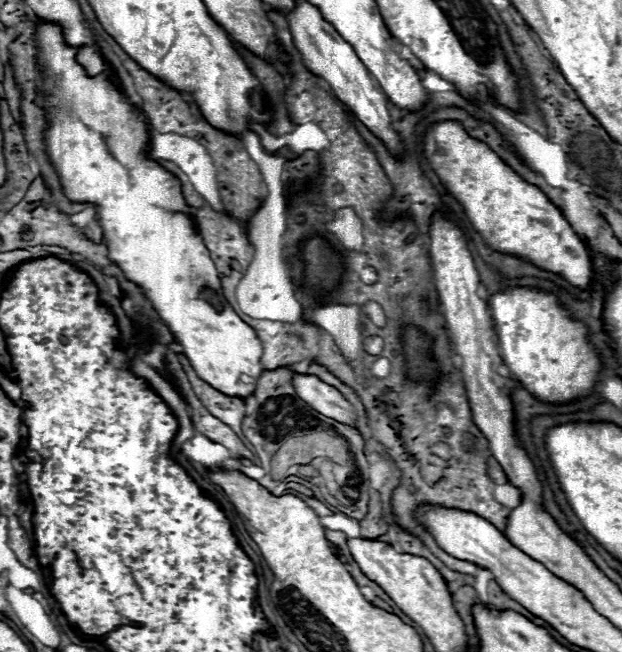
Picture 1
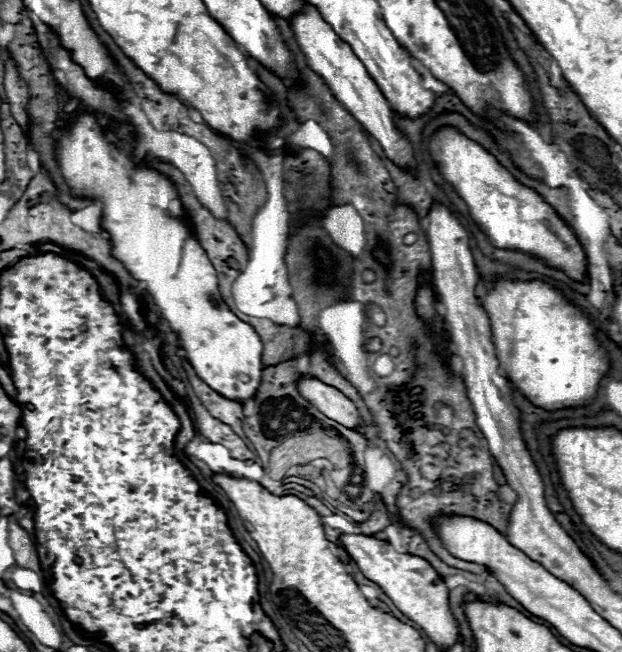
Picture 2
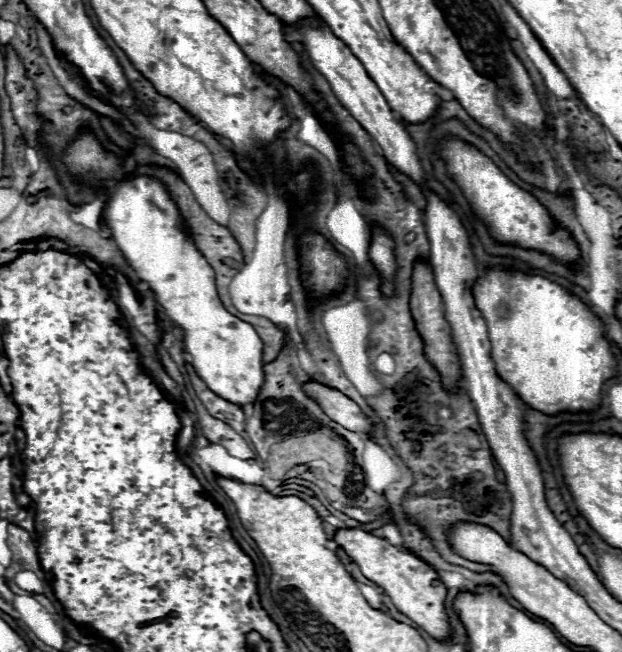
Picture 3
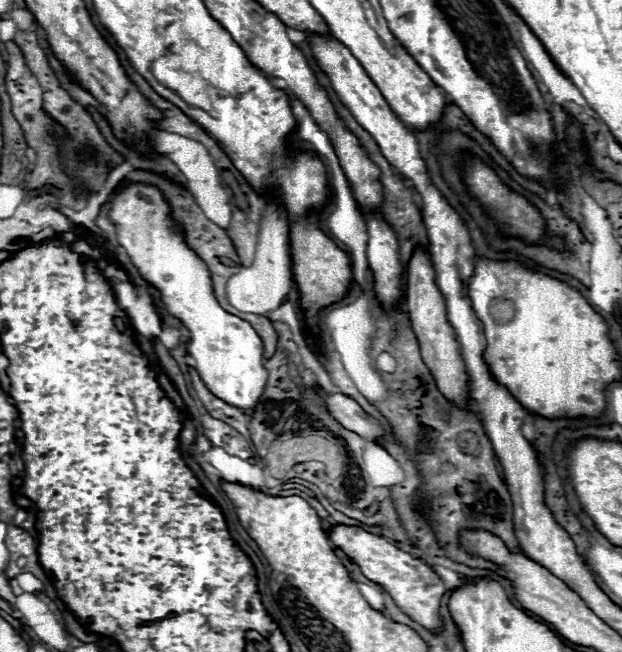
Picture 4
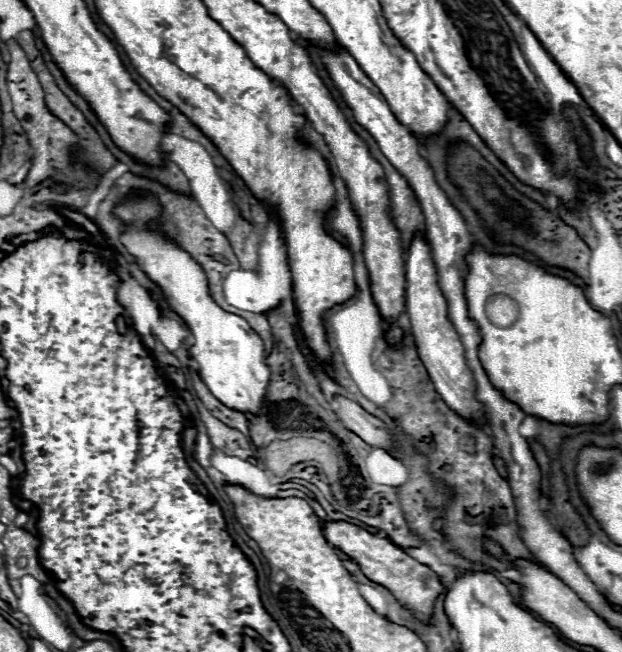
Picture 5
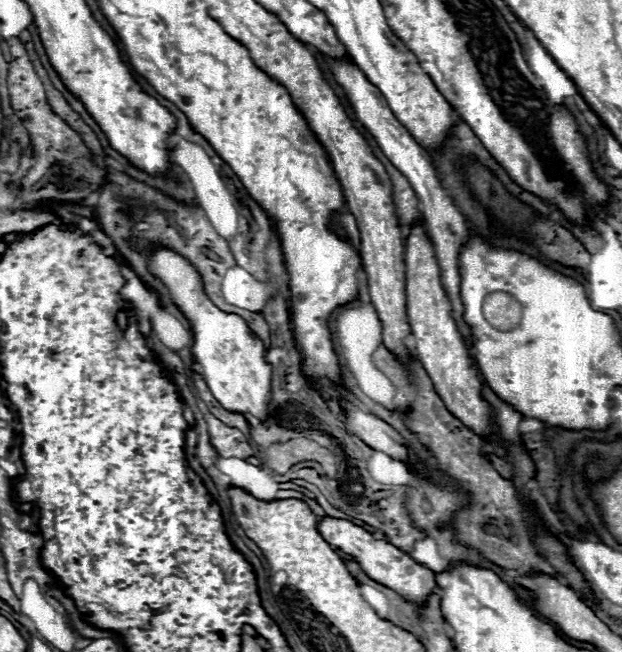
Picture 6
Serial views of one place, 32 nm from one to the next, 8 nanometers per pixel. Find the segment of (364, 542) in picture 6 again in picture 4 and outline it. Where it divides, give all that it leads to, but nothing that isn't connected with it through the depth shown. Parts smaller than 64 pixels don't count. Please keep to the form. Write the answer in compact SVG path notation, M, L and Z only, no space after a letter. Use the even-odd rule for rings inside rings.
M336 524L330 528L328 538L340 548L344 550L352 560L356 560L356 564L360 566L362 574L380 584L392 598L394 602L416 622L420 622L424 628L434 630L440 628L440 618L438 618L438 606L440 606L440 598L446 592L444 582L440 580L440 576L426 564L422 564L420 560L412 558L408 552L396 548L394 544L390 544L386 538L378 538L358 526L348 526L348 524Z

